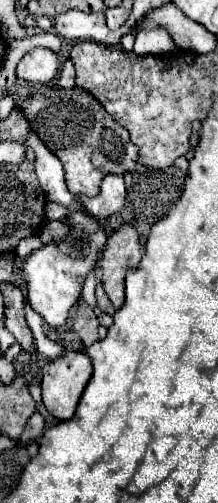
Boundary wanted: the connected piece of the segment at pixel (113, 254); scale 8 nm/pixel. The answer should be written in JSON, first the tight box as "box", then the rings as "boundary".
{"box":[98,226,142,308],"boundary":[[[120,226],[106,242],[98,262],[102,284],[114,308],[124,304],[124,276],[128,268],[136,268],[142,258],[142,244],[132,226]]]}

